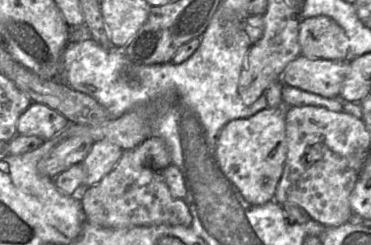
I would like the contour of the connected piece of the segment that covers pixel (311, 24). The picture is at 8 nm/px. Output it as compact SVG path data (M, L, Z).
M328 16L302 19L299 45L301 54L310 59L350 60L347 36L342 27Z

